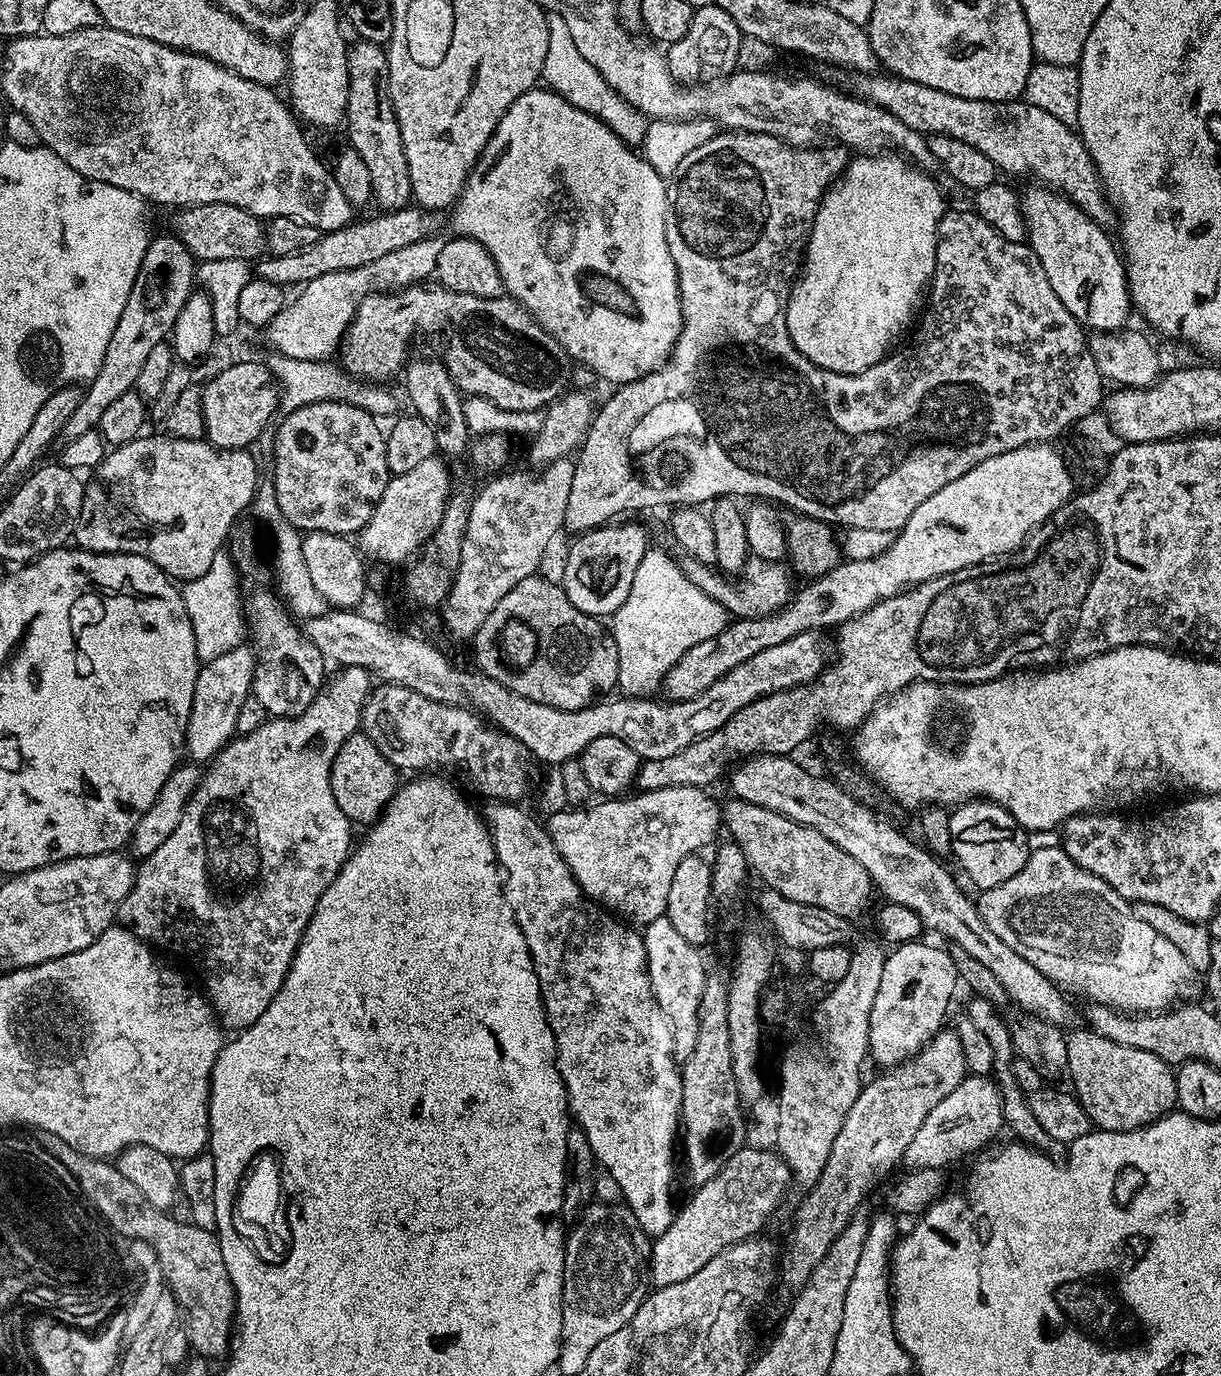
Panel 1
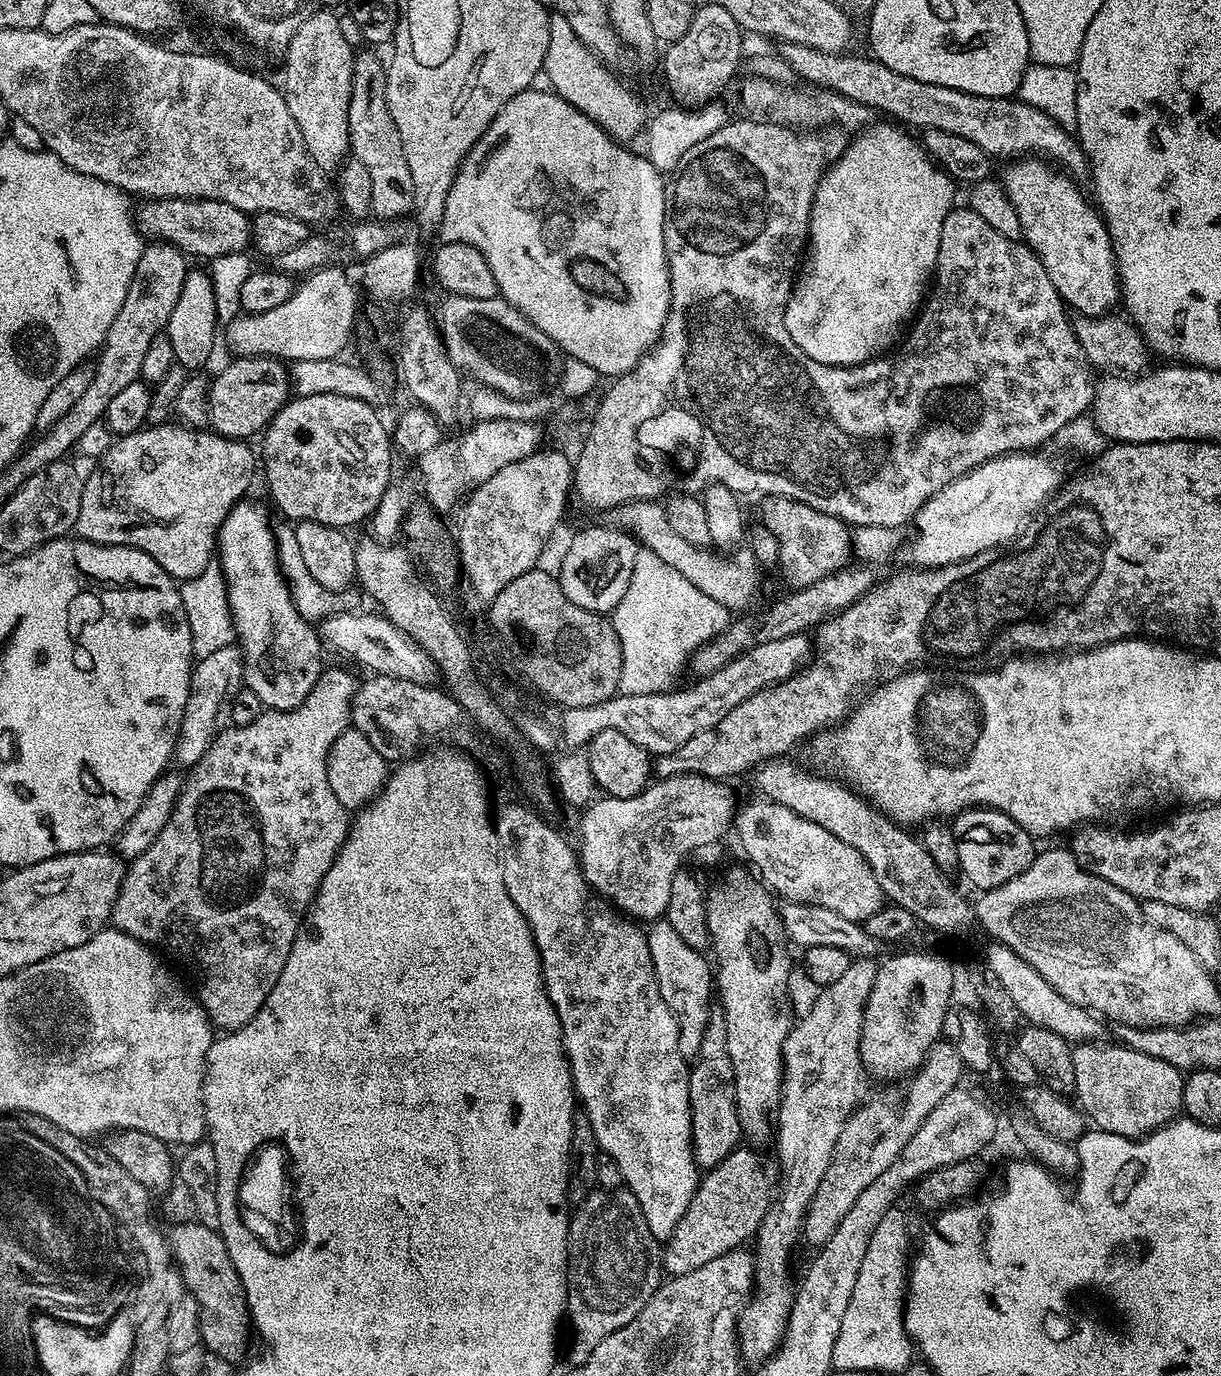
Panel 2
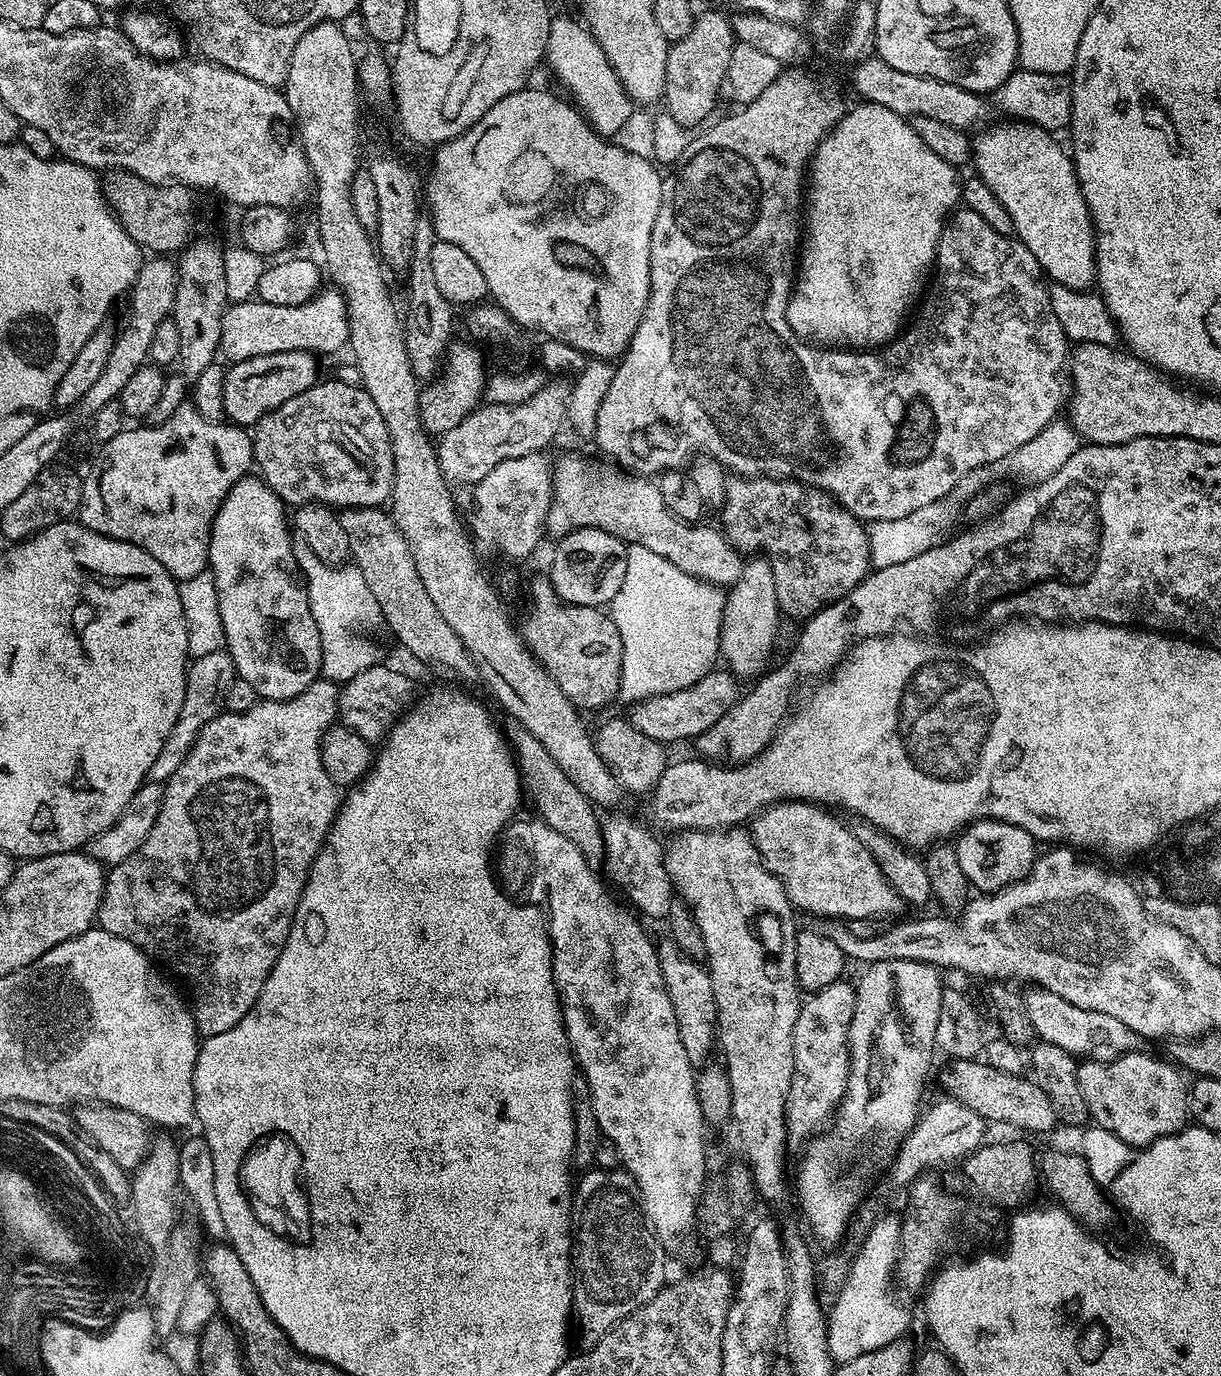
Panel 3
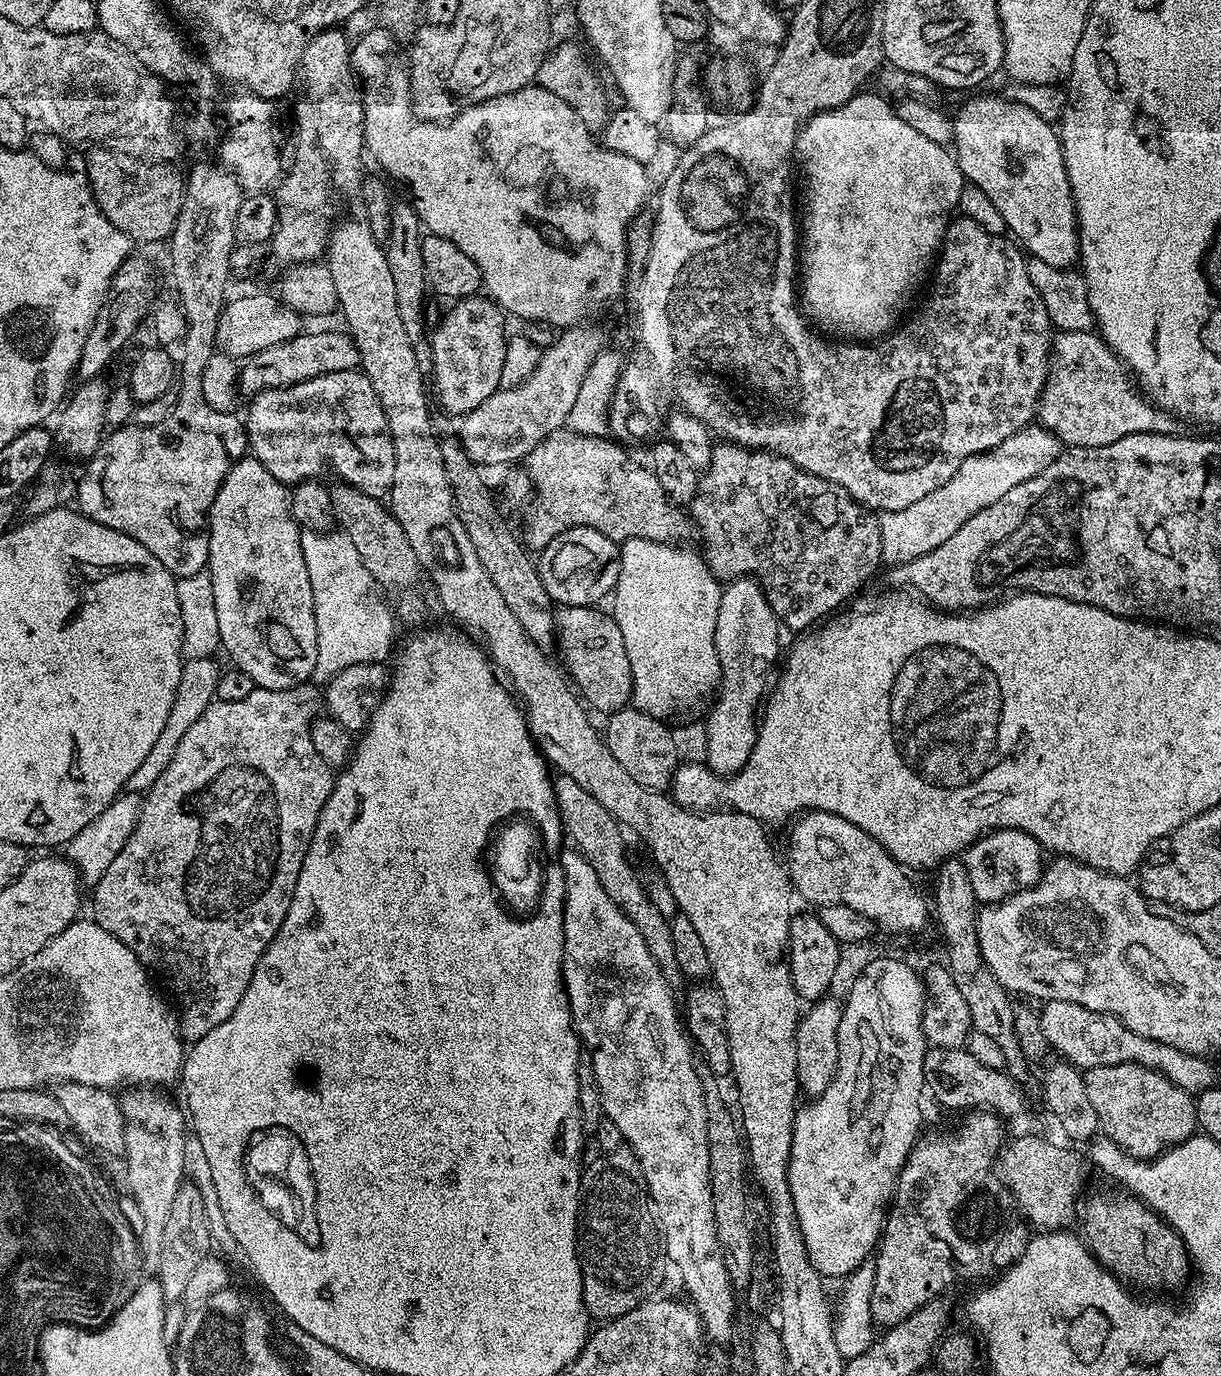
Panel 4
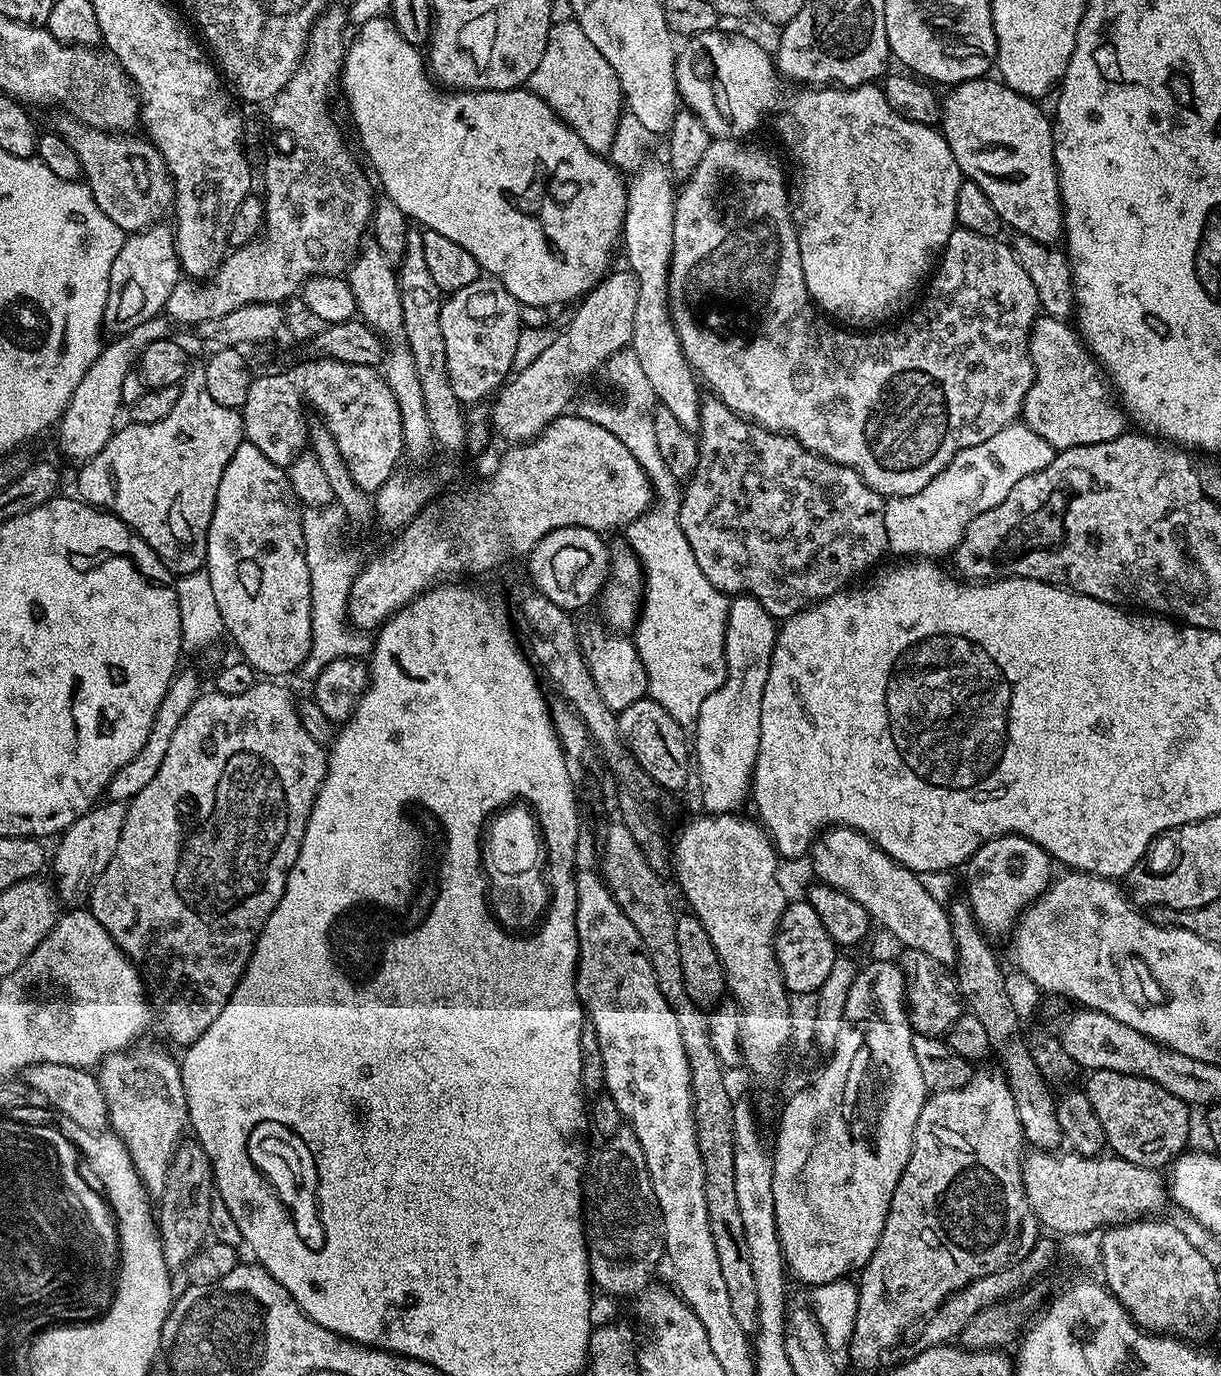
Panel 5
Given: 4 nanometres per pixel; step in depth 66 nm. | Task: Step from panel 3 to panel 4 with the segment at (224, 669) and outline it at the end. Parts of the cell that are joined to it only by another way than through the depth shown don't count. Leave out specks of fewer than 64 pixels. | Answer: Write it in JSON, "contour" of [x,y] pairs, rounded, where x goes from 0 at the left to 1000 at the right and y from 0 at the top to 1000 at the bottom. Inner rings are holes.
{"contour":[[[174,477],[151,480],[149,493],[146,493],[146,501],[143,504],[143,513],[139,516],[139,522],[136,522],[136,528],[133,528],[133,533],[129,533],[126,543],[120,547],[116,557],[113,557],[113,560],[110,560],[110,563],[106,563],[103,570],[104,575],[120,576],[121,573],[126,571],[126,568],[129,568],[129,565],[133,565],[133,560],[136,560],[136,557],[139,557],[139,551],[143,551],[143,545],[146,545],[146,539],[149,539],[149,533],[152,533],[152,531],[156,531],[156,528],[159,528],[159,525],[177,508],[182,485],[175,480],[177,480]]]}

